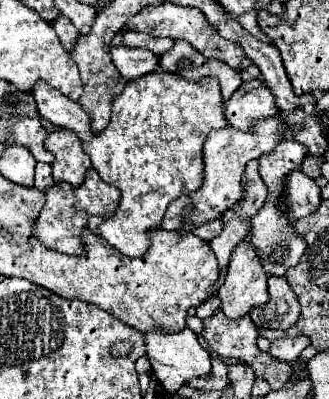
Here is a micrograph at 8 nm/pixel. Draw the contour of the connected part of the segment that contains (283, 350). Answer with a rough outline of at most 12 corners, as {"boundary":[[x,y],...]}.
{"boundary":[[296,336],[274,340],[270,354],[282,362],[292,362],[310,344]]}

